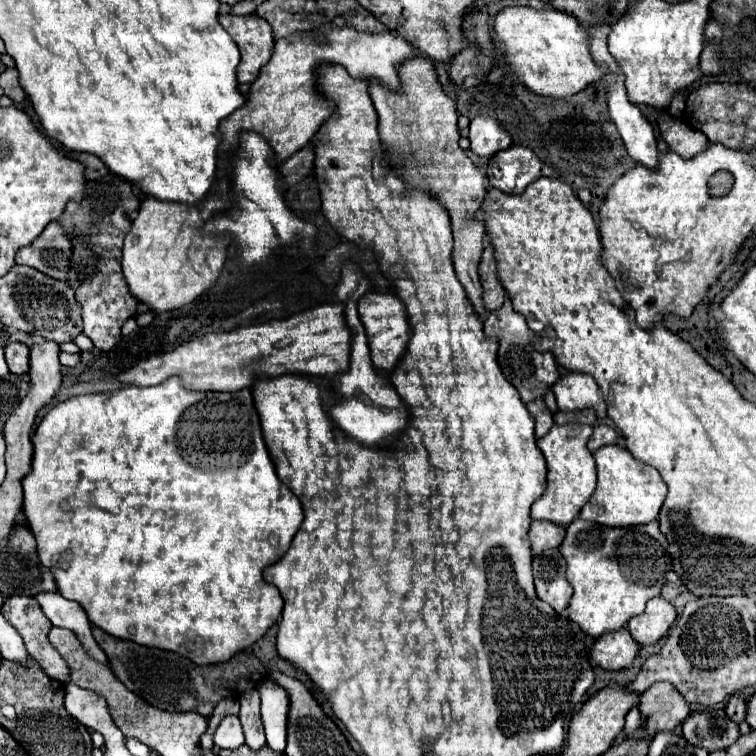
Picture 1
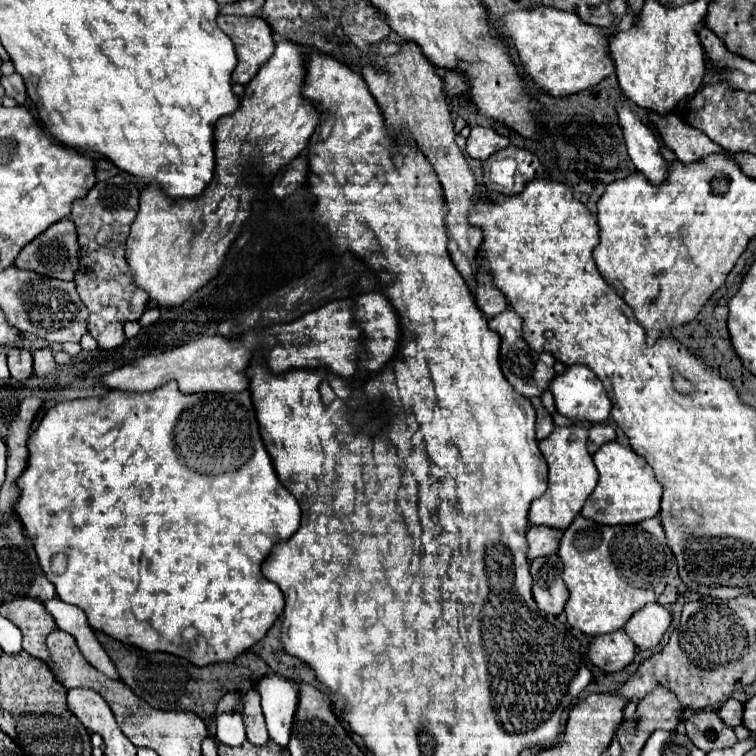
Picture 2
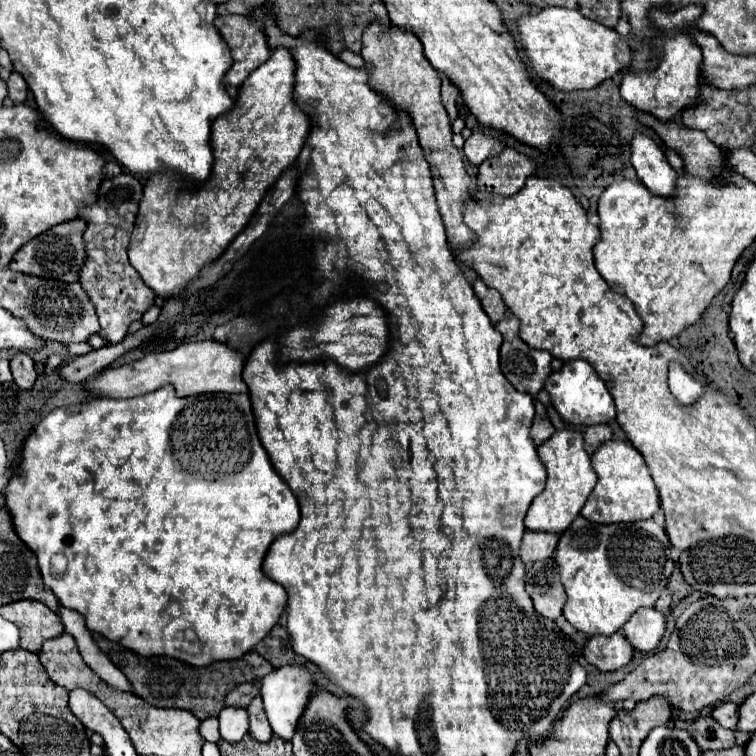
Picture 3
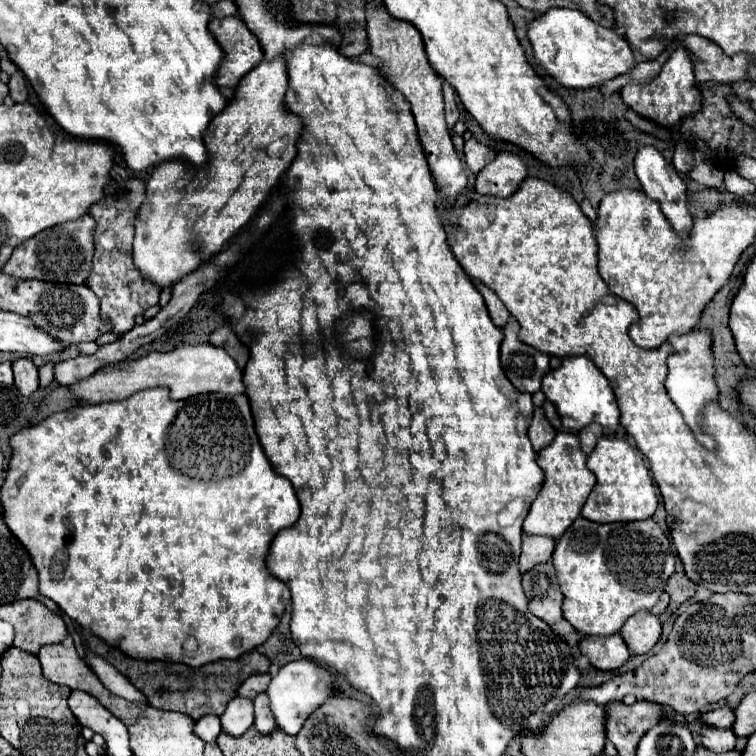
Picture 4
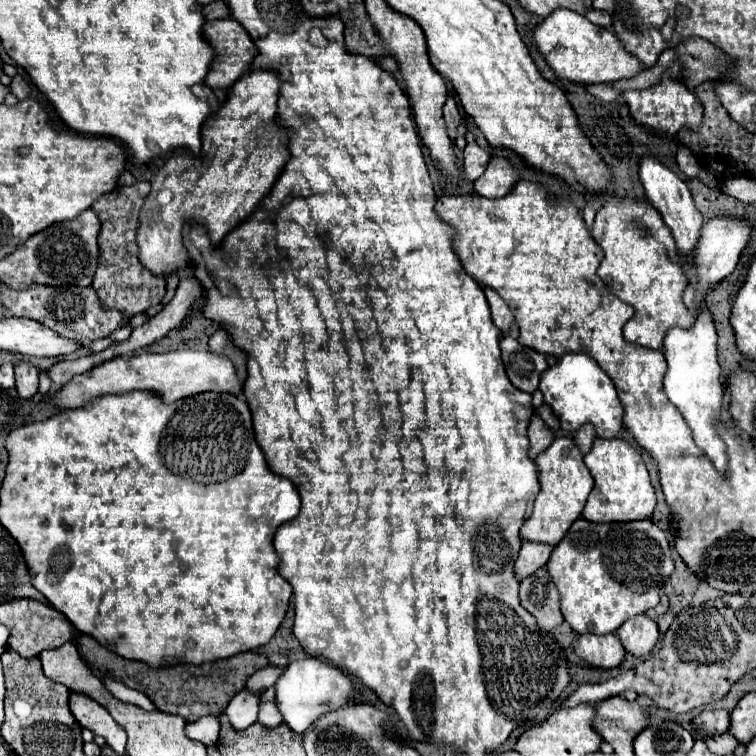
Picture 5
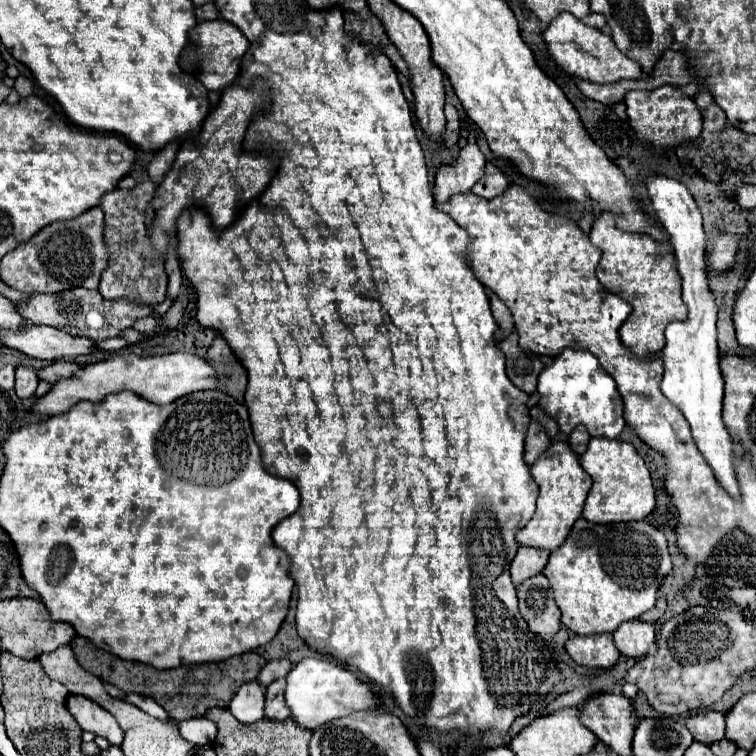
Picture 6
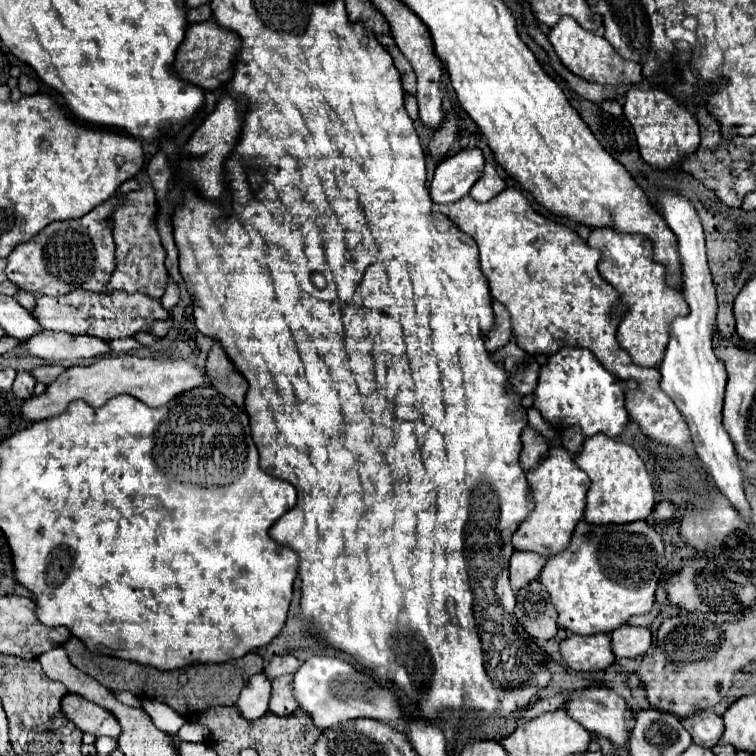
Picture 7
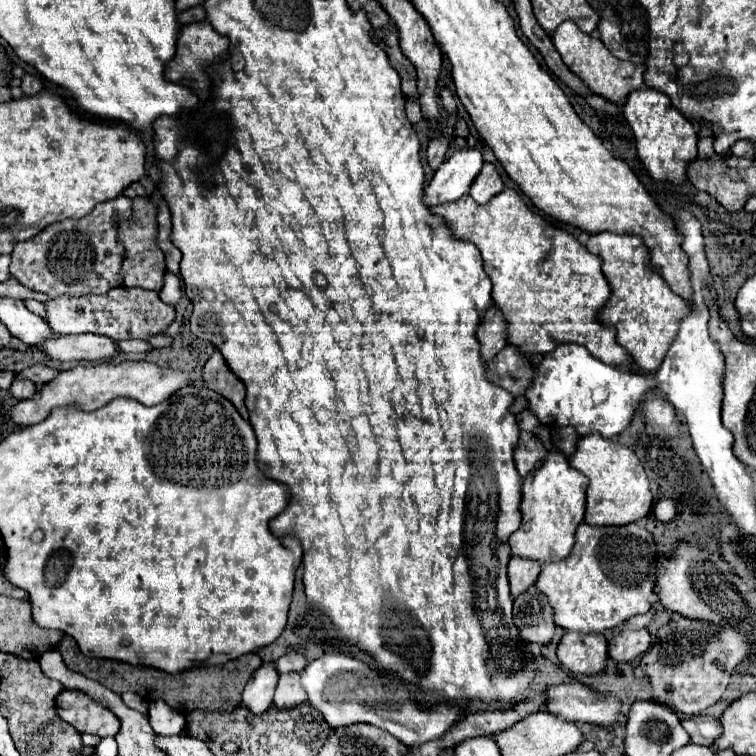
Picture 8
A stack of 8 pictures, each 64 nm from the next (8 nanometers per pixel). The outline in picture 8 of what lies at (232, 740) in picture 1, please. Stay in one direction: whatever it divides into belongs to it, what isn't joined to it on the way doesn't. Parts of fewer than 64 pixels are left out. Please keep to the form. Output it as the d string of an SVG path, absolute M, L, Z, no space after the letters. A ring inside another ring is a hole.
M274 662L260 666L252 678L248 680L244 694L242 694L242 704L246 708L250 708L254 714L262 714L268 710L268 706L272 704L272 696L276 690L276 680L278 680L278 672Z

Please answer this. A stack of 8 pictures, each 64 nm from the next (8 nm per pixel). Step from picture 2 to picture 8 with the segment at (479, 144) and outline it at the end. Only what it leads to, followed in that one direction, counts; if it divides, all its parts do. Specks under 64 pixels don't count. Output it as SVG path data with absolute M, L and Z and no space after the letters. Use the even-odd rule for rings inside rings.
M478 150L454 152L450 160L440 164L432 182L424 188L424 204L436 206L444 202L456 202L466 196L482 164L482 154Z

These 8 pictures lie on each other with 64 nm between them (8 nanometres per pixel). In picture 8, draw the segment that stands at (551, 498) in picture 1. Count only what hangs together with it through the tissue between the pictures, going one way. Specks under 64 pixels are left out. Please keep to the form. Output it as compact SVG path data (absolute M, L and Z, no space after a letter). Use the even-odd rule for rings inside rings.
M550 452L546 462L530 472L522 484L522 524L508 540L512 556L536 560L536 562L556 562L564 560L572 546L578 524L584 518L586 508L586 486L588 478L574 470L566 456L560 452Z

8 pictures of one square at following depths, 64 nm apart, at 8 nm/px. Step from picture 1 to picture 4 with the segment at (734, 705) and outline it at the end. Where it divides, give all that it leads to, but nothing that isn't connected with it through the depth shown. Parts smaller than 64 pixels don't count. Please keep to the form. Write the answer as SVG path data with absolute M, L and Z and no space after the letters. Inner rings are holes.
M728 706L710 710L710 712L706 712L700 718L700 722L708 724L708 726L714 726L714 728L732 728L732 724L734 724L734 710L728 708Z

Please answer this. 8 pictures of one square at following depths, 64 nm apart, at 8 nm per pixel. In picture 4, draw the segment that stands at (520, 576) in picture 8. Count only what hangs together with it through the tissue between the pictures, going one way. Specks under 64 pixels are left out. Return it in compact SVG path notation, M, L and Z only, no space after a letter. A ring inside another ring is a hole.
M524 536L522 538L522 554L518 560L520 572L528 572L540 562L548 562L554 552L554 540L546 536Z

